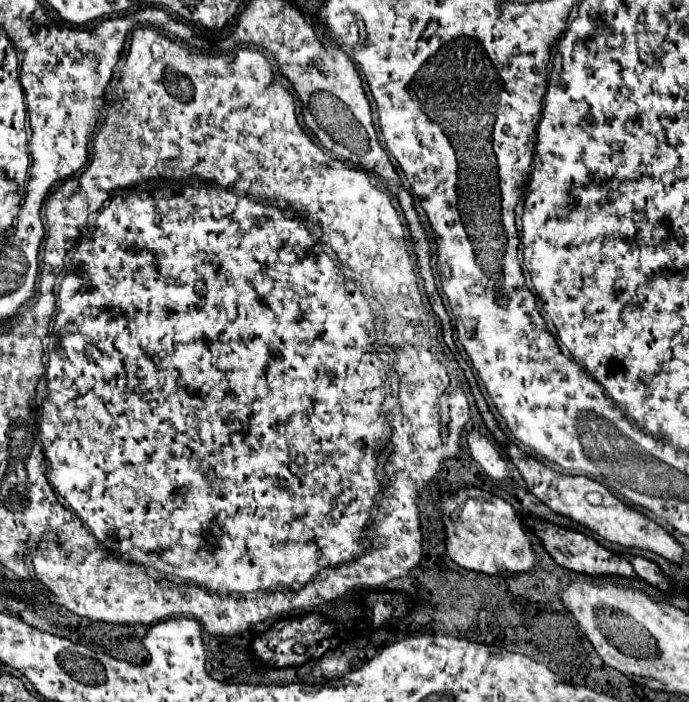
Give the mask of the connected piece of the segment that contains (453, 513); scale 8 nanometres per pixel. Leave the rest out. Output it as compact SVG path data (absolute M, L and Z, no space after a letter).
M465 487L441 499L443 525L447 533L447 553L463 569L487 575L529 573L535 567L535 553L529 539L529 527L521 521L513 505L487 491Z

